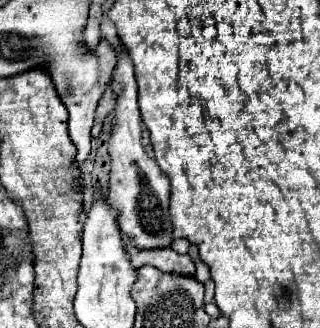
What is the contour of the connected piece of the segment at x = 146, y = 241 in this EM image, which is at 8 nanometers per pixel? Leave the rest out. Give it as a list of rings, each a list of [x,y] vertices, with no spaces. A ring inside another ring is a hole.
[[[123,50],[117,54],[117,68],[113,80],[123,84],[123,92],[117,96],[115,126],[111,130],[109,154],[113,160],[107,202],[119,210],[119,226],[125,236],[133,242],[135,250],[157,250],[171,248],[173,232],[169,218],[169,178],[161,172],[157,162],[149,158],[141,146],[141,116],[137,108],[137,84],[133,76],[133,64],[129,54]]]

